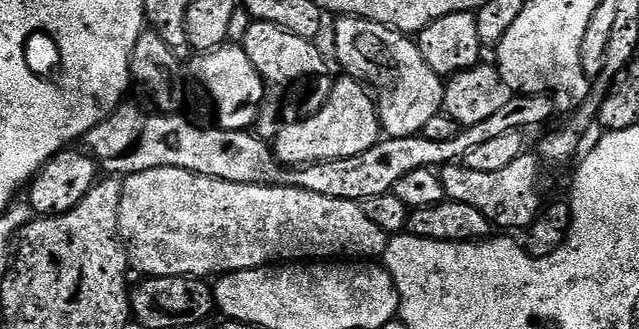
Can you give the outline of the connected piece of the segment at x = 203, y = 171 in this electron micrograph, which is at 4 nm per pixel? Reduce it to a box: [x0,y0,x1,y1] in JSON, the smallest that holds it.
[84,94,556,204]

